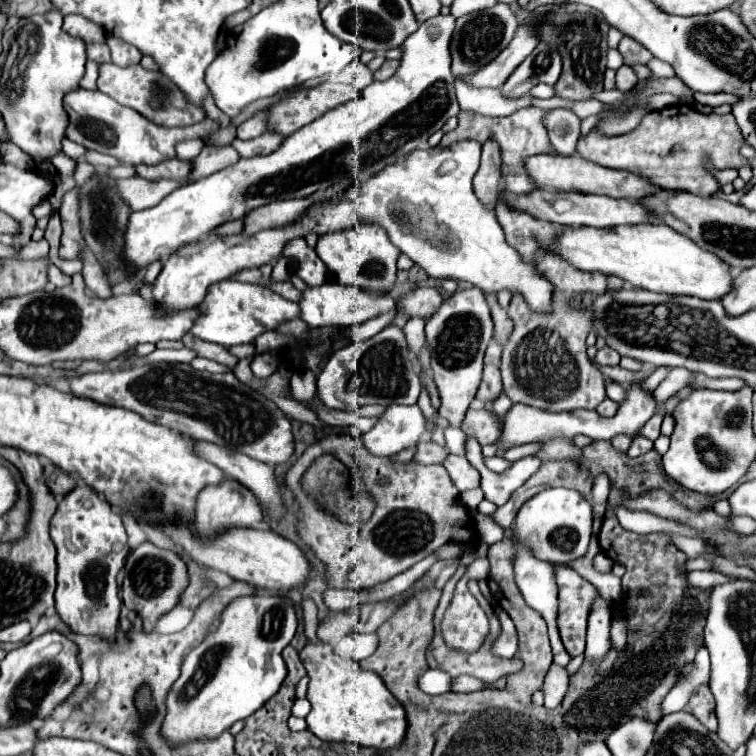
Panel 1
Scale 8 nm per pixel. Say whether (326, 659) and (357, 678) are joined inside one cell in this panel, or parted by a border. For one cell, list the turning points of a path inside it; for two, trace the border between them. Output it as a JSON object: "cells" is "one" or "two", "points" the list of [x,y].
{"cells":"one","points":[[343,672]]}

